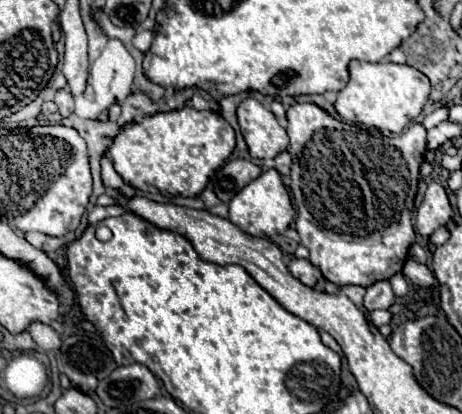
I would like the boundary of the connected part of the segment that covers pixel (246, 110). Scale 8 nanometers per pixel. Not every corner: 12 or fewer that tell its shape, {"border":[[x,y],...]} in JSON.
{"border":[[255,98],[239,104],[237,120],[253,158],[289,148],[275,114]]}

